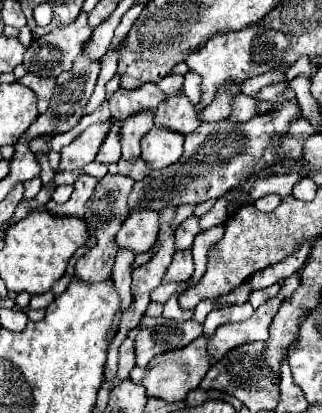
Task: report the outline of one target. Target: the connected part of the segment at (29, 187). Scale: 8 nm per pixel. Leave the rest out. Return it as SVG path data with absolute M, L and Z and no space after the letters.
M38 176L24 182L24 200L34 200L36 194L40 192L40 188L42 188L42 180Z

